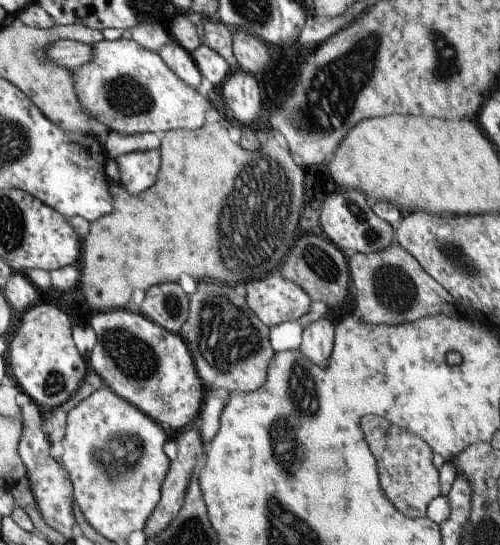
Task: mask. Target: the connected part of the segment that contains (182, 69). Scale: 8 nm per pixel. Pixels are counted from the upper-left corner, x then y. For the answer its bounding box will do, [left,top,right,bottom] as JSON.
[158,38,203,90]

